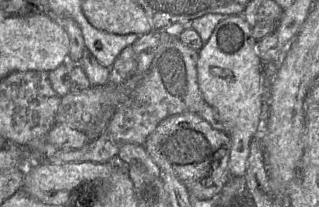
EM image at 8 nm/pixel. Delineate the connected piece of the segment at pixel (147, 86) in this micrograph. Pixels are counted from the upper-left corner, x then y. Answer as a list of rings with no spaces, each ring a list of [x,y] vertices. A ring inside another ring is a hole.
[[[161,31],[161,42],[149,70],[141,77],[129,97],[115,110],[102,133],[79,149],[47,152],[44,155],[45,160],[53,163],[83,161],[107,162],[116,159],[120,147],[125,143],[144,145],[146,138],[165,118],[184,112],[198,113],[205,104],[205,100],[198,86],[197,61],[198,51],[181,42],[178,37],[172,37],[165,31]]]

